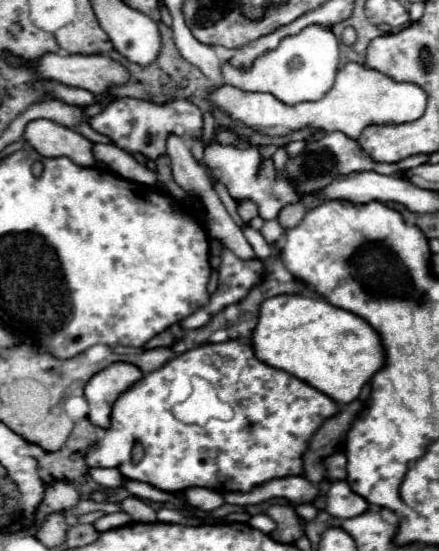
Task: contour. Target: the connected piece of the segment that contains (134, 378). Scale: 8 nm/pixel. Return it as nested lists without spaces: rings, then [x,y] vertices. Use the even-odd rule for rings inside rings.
[[[113,363],[101,373],[93,375],[85,385],[85,399],[89,401],[89,421],[103,429],[109,427],[113,401],[143,377],[139,367],[131,363]]]

